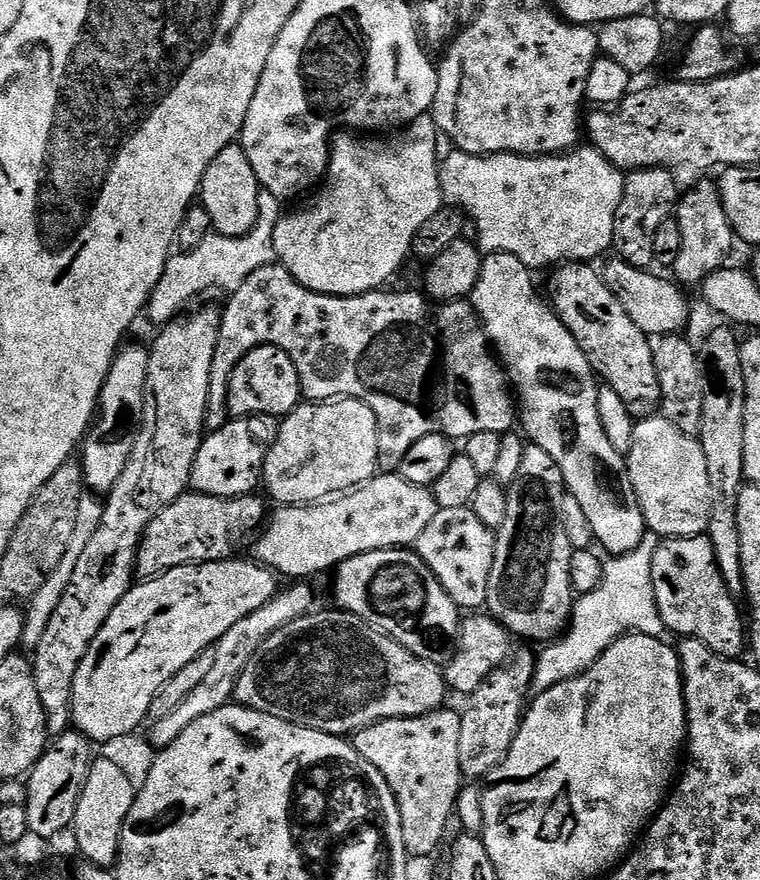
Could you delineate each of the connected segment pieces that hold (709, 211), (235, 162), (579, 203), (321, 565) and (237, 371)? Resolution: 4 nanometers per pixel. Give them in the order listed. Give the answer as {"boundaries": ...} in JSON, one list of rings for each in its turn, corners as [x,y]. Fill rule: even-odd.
{"boundaries":[[[[708,180],[701,184],[696,184],[692,189],[685,191],[681,195],[674,218],[682,230],[682,250],[678,250],[678,258],[674,265],[676,271],[675,279],[681,285],[687,284],[699,285],[710,274],[714,274],[718,269],[725,267],[724,252],[732,248],[734,233],[726,210],[722,206],[719,187]]],[[[234,142],[206,170],[200,183],[199,203],[210,214],[213,233],[222,236],[247,236],[260,217],[260,193],[262,189],[254,174],[254,166],[250,166],[250,158],[246,158],[244,149]]],[[[577,146],[572,151],[559,156],[515,156],[509,152],[494,154],[493,156],[471,156],[459,150],[452,150],[448,157],[443,157],[440,160],[440,189],[444,199],[449,205],[459,208],[471,223],[472,220],[476,223],[477,237],[475,236],[475,239],[478,241],[481,253],[514,254],[514,258],[518,258],[518,262],[522,262],[533,270],[548,267],[551,269],[553,266],[560,266],[565,262],[596,262],[596,259],[604,251],[609,251],[612,248],[614,218],[618,214],[618,202],[622,202],[624,178],[625,173],[621,169],[614,167],[598,149],[591,146]]],[[[377,474],[367,484],[337,495],[331,502],[280,506],[275,510],[277,512],[273,516],[271,513],[266,527],[255,537],[256,545],[254,540],[251,545],[251,548],[253,547],[251,555],[255,563],[263,564],[265,568],[272,569],[281,577],[308,578],[304,576],[316,576],[319,572],[331,573],[342,562],[363,552],[415,545],[422,530],[430,526],[430,518],[434,518],[438,505],[435,496],[432,495],[431,487],[423,488],[406,482],[406,478],[402,478],[399,474]]],[[[263,344],[234,366],[228,379],[228,410],[233,417],[274,416],[283,418],[302,403],[300,375],[286,350]]]]}

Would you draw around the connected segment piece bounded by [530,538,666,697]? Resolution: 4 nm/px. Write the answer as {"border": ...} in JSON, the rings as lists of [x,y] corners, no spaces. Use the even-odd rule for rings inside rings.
{"border":[[[646,538],[629,555],[617,556],[605,563],[603,587],[612,592],[604,592],[603,587],[595,588],[586,599],[580,598],[573,603],[572,618],[566,631],[555,642],[541,647],[544,648],[542,650],[539,649],[530,689],[533,697],[541,696],[546,690],[567,680],[573,680],[586,669],[593,668],[600,655],[613,647],[619,641],[616,639],[627,632],[641,632],[644,636],[665,635],[666,629],[651,591],[644,590],[637,596],[632,592],[616,593],[620,584],[637,584],[644,589],[649,587],[652,579],[652,555],[656,546],[655,539]]]}

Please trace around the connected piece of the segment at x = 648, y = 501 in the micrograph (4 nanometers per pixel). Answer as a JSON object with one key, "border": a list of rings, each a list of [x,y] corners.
{"border":[[[657,414],[641,419],[634,430],[634,438],[630,450],[626,453],[628,462],[628,477],[632,483],[634,494],[640,503],[640,509],[644,515],[644,522],[649,533],[655,534],[660,538],[675,538],[678,536],[702,536],[708,531],[708,523],[710,522],[710,474],[706,474],[706,454],[702,454],[702,446],[696,436],[687,436],[682,434],[682,430],[678,430],[678,426],[674,426],[670,421],[665,420],[663,415]]]}

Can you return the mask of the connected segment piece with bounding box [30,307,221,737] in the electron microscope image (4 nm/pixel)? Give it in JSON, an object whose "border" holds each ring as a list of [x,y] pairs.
{"border":[[[204,308],[201,312],[191,312],[181,314],[169,324],[163,325],[157,331],[160,333],[157,334],[156,341],[150,344],[144,405],[140,427],[136,430],[136,445],[126,462],[126,470],[122,470],[122,478],[118,478],[112,491],[107,493],[108,505],[100,512],[100,525],[85,542],[84,549],[72,568],[72,581],[61,594],[60,601],[57,602],[56,609],[53,610],[52,617],[49,618],[48,625],[36,644],[36,653],[31,653],[30,656],[34,687],[38,690],[38,702],[42,704],[44,721],[53,737],[69,731],[72,724],[72,691],[82,658],[86,658],[94,638],[98,638],[114,606],[118,606],[118,602],[122,602],[124,595],[134,586],[136,555],[146,526],[150,526],[150,522],[154,522],[159,512],[166,510],[166,506],[173,504],[190,488],[194,458],[206,435],[206,398],[210,394],[210,366],[214,366],[214,346],[218,346],[221,309]]]}

